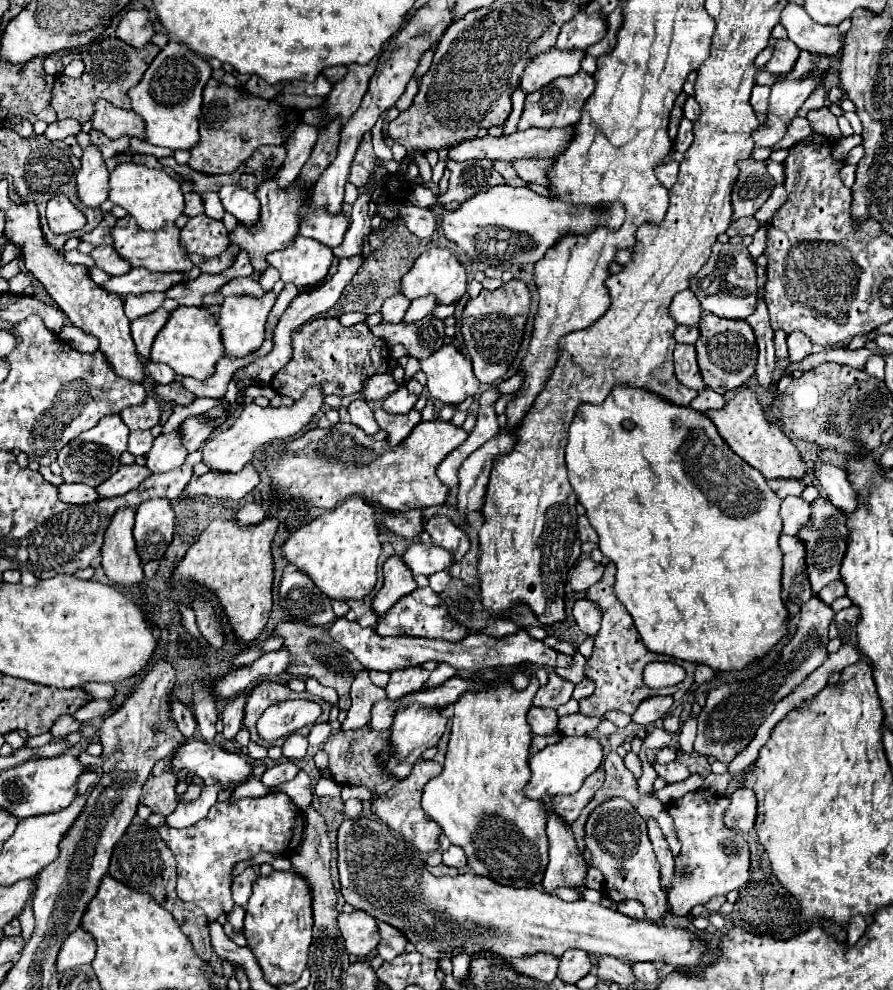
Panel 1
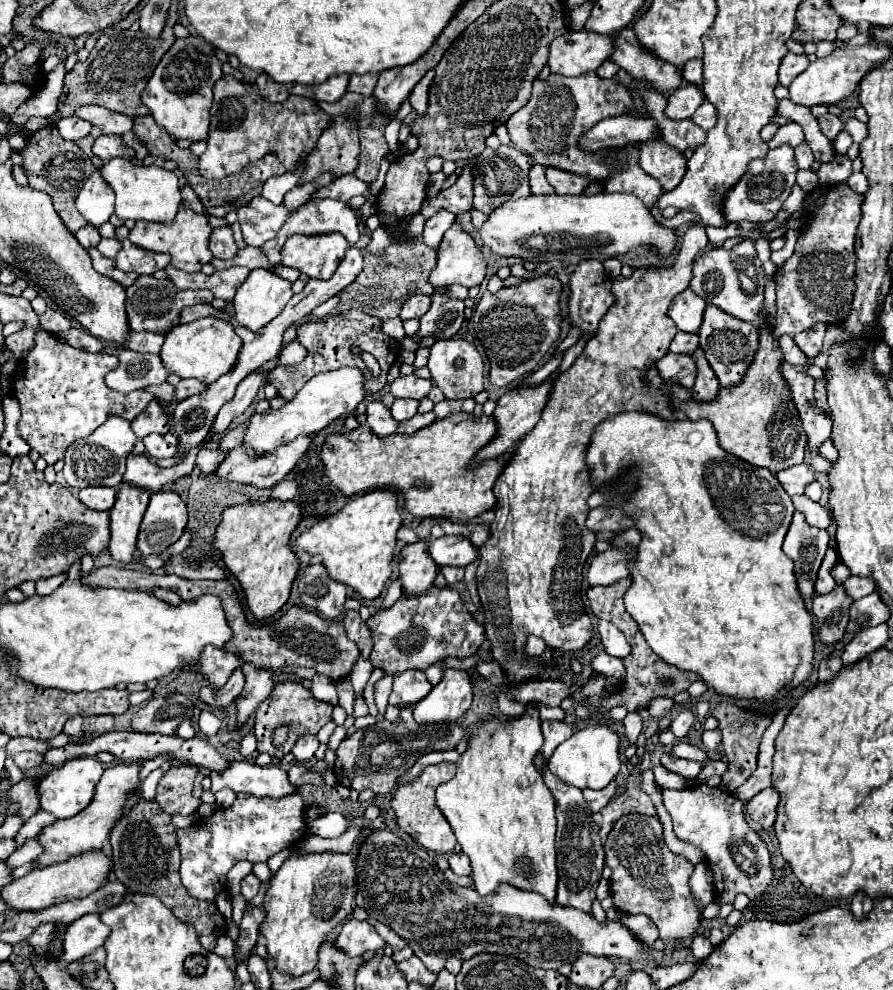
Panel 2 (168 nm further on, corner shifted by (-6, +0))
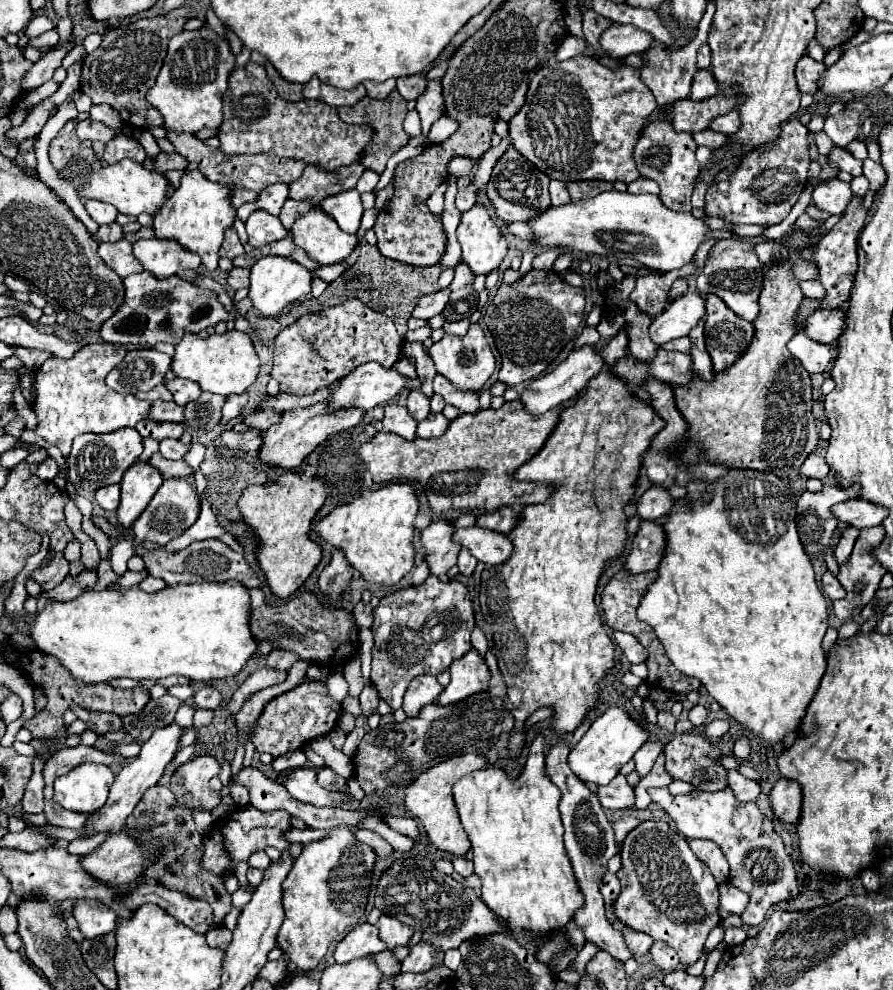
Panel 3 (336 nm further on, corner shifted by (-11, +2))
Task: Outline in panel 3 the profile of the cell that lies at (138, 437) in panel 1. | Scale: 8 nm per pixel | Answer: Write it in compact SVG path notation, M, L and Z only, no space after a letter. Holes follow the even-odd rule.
M162 439L160 441L160 453L166 459L182 459L190 451L190 447L192 447L192 443L184 445L178 439Z

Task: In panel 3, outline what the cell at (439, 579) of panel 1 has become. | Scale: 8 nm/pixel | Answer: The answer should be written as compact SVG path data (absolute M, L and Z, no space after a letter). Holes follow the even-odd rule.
M462 549L462 551L460 551L460 555L458 555L458 569L460 569L462 575L470 577L472 571L474 571L474 567L476 567L476 563L478 563L476 557L472 557L472 555L468 553L468 549Z

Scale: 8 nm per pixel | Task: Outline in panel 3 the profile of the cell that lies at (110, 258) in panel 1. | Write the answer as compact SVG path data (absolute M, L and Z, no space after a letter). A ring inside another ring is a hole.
M138 239L134 243L134 255L144 269L152 271L160 279L174 275L178 269L200 269L200 257L188 249L180 249L176 241Z

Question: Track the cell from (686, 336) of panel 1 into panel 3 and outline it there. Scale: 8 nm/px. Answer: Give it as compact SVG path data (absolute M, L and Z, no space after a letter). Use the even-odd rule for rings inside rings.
M680 337L674 341L668 341L666 345L662 345L666 351L682 351L682 353L690 353L690 339L688 337Z

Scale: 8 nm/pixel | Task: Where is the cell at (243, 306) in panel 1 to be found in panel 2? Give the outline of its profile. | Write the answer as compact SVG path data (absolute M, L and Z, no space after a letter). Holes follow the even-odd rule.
M253 269L233 299L233 319L249 331L263 329L293 297L291 283L267 269Z

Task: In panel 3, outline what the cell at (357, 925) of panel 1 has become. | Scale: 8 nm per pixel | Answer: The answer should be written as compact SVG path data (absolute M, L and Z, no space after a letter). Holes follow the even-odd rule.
M362 923L356 929L352 929L338 943L338 947L334 951L334 959L336 959L336 963L348 963L358 957L376 955L384 949L386 949L386 945L378 937L378 927L374 927L370 923Z

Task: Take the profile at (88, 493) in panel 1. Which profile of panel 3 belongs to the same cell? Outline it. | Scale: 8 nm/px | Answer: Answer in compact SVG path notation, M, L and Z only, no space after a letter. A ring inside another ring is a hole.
M106 485L96 491L96 501L106 511L114 511L120 503L120 485Z

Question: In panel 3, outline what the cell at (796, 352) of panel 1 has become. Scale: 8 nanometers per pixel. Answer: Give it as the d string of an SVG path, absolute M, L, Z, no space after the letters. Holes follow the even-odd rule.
M818 309L816 313L812 313L812 317L808 317L804 333L814 341L834 343L844 331L844 325L846 325L844 309Z

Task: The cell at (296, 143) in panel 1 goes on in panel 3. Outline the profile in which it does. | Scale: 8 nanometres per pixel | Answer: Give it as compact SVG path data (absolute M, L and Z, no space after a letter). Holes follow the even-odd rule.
M274 183L272 187L264 189L256 201L250 201L250 203L244 203L240 209L238 209L238 219L240 221L246 221L250 217L252 211L268 211L272 215L278 215L280 213L280 207L284 205L284 201L288 199L288 185L286 183Z

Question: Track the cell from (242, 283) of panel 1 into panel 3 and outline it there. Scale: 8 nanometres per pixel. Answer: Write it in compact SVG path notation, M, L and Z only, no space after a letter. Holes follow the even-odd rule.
M234 267L230 273L228 273L228 285L232 289L240 289L240 287L248 287L250 285L250 269L246 267Z

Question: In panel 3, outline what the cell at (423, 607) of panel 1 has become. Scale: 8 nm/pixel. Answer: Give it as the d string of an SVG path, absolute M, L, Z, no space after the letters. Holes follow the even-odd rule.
M430 575L422 585L412 585L388 593L374 609L374 651L370 681L392 713L402 707L404 693L410 681L418 675L438 675L450 669L454 659L460 659L472 649L470 633L474 629L474 609L466 585L460 581L442 581Z

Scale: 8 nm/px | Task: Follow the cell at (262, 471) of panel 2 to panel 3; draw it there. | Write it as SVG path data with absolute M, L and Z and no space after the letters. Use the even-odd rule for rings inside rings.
M318 403L314 407L306 407L306 409L290 409L284 411L284 417L280 423L272 425L268 431L264 431L264 443L262 443L262 451L260 457L266 463L278 465L282 469L298 469L302 465L302 461L332 433L344 431L344 429L352 429L356 427L362 417L364 411L362 409L332 409L332 413L326 413L328 409L324 409L324 403Z

